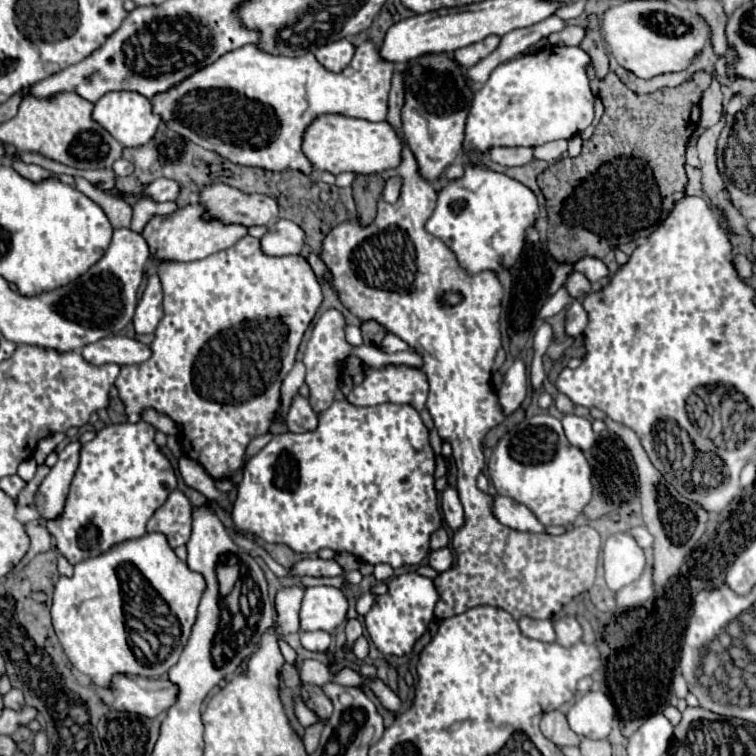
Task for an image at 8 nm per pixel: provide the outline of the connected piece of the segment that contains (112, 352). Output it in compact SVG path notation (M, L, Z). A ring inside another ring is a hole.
M114 335L114 337L104 337L102 341L84 345L82 357L92 365L116 363L122 367L122 365L146 361L150 357L150 347L136 339L130 339L124 335Z

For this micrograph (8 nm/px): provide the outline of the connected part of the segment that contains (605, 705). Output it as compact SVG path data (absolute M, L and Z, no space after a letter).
M590 691L570 707L566 717L580 737L606 739L614 721L614 705L602 691Z

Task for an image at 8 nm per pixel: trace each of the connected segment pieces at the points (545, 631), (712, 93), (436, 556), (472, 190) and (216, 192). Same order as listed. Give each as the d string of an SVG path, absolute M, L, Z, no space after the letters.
M522 617L518 621L518 625L520 625L520 631L530 639L538 639L538 641L544 641L544 643L556 641L552 621L538 621L538 619L530 619L530 617Z
M712 81L700 101L700 127L712 127L722 117L722 91L718 81Z
M444 547L444 549L438 549L438 551L432 551L430 553L430 567L432 569L436 569L438 573L444 573L444 571L448 571L450 567L452 567L452 553L450 553L450 549L448 547Z
M466 167L466 173L458 181L446 183L438 191L438 203L432 217L426 223L426 231L438 237L446 247L454 251L460 265L470 273L480 273L486 269L498 271L500 267L512 267L524 247L524 235L530 225L534 225L538 217L538 201L536 195L526 189L526 185L502 175L492 173L484 167Z
M214 183L200 189L204 219L220 219L224 225L268 225L278 219L278 203L266 195L248 195L232 185Z

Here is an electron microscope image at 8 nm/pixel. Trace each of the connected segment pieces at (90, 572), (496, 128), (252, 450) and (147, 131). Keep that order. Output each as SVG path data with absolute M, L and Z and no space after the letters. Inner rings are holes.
M146 533L144 537L118 543L98 557L80 561L74 565L72 577L62 575L54 589L52 625L70 663L88 675L94 685L106 689L118 673L156 679L178 661L196 621L202 591L204 577L176 557L166 537L162 533ZM122 593L136 593L140 617L146 615L146 631L160 639L152 667L142 665L128 645Z
M548 45L538 53L498 65L474 93L466 139L474 149L488 151L490 147L544 145L582 133L594 119L594 93L586 75L590 63L588 53L580 47Z
M264 433L264 435L260 435L260 437L256 437L256 439L252 439L250 441L250 445L248 445L248 451L246 451L246 457L250 459L252 455L256 455L268 441L272 439L272 433Z
M114 91L114 93L106 93L96 105L94 105L94 113L92 113L94 121L98 121L116 141L120 141L124 147L140 147L146 145L158 125L160 125L160 117L152 111L152 103L150 99L146 99L140 93L134 91Z

